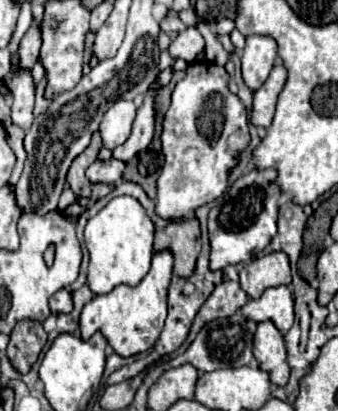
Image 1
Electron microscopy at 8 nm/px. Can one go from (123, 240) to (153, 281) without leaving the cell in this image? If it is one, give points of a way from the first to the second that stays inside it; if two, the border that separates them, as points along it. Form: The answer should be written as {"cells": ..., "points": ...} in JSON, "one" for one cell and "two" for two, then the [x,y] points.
{"cells":"two","points":[[94,295],[110,293],[117,285],[133,286],[140,283],[141,279],[149,272],[154,252]]}

